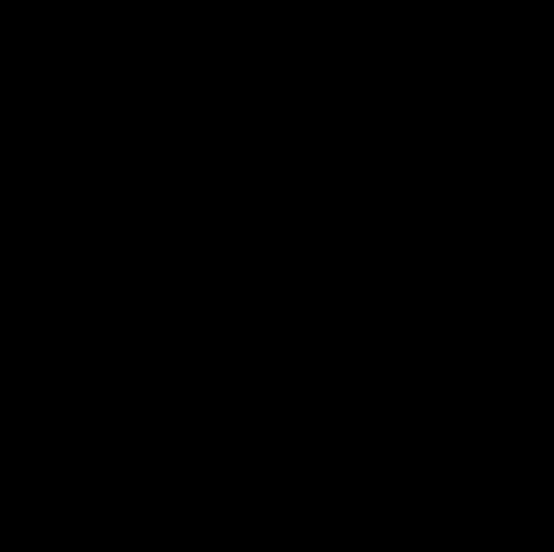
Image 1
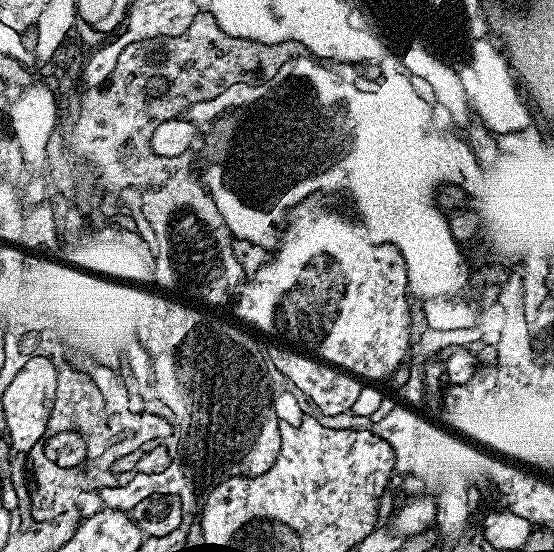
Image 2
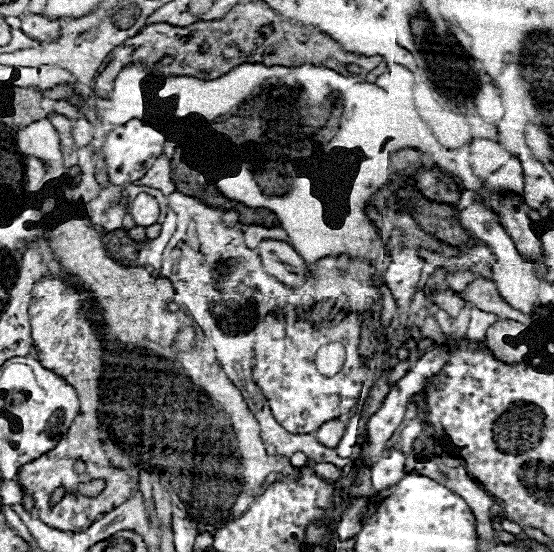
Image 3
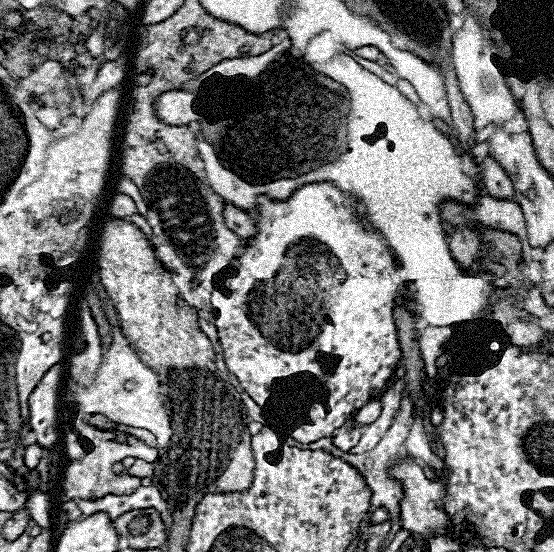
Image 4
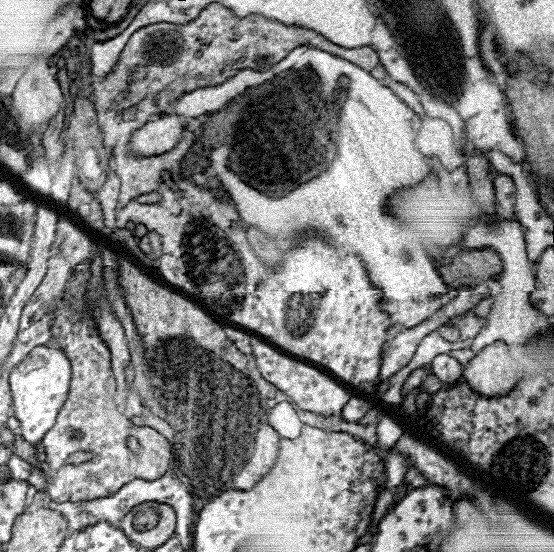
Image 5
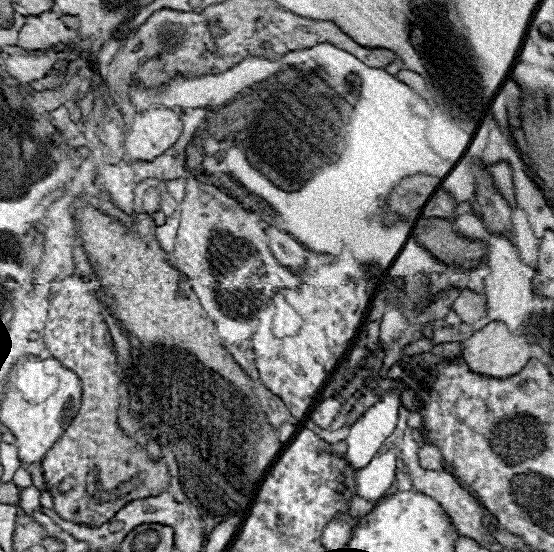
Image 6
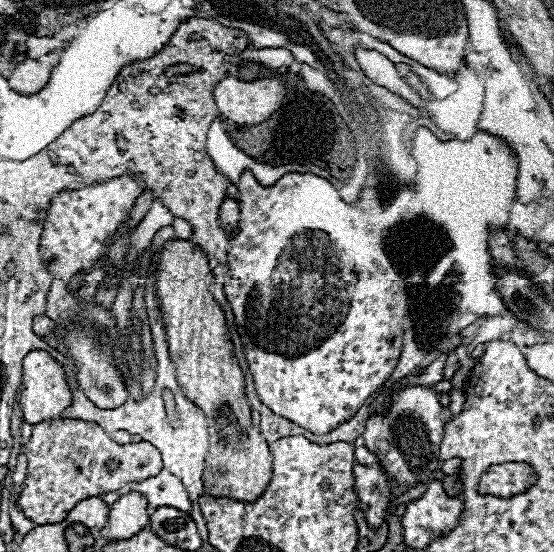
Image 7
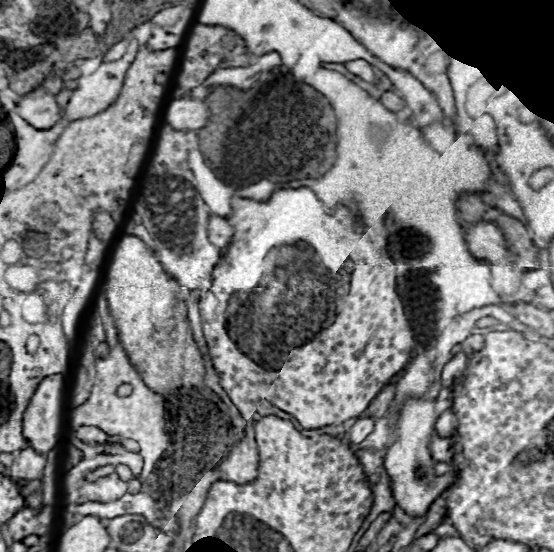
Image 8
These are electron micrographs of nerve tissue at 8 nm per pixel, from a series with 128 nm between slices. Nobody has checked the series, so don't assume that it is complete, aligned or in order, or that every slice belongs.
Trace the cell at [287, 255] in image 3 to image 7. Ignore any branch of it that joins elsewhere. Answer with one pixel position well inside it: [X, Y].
[229, 215]

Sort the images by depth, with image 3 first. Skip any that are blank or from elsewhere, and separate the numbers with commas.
3, 6, 5, 2, 4, 8, 7

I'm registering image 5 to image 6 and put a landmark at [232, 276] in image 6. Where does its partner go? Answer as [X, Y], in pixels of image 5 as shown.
[215, 285]

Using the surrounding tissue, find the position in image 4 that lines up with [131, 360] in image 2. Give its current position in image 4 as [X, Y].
[115, 360]

